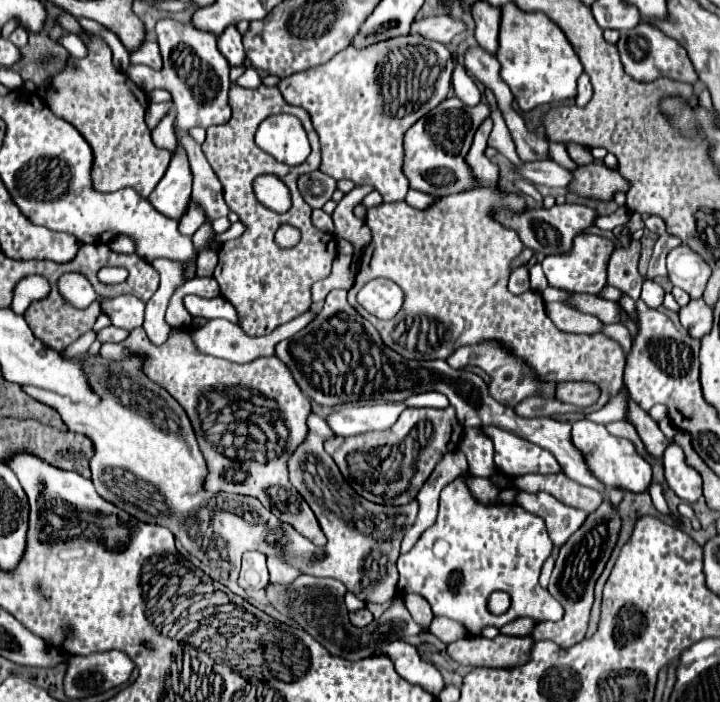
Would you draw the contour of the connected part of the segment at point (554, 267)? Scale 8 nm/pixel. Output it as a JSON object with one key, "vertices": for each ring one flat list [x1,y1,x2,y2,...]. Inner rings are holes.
{"vertices":[[582,234,574,238,574,246,568,254,556,254,546,256,542,260,544,274,554,288,566,288,570,292,586,292,586,294,600,294,606,286,606,266,610,260,610,254,614,252,614,246,608,238,594,236,594,234]]}

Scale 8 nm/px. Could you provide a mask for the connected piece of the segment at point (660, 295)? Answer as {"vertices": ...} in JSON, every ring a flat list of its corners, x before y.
{"vertices":[[644,278,644,284,642,284,642,296,640,296,648,306,652,308,660,308,662,306,662,300,664,300,664,290,658,282,654,282,652,278]]}

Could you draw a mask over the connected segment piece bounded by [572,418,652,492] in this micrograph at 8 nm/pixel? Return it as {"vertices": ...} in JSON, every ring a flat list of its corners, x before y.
{"vertices":[[582,418,582,420,574,422,572,440,574,440,576,448,582,450,584,458,588,462,588,468,594,472,594,476,602,484,606,484,606,488,618,486,618,488,624,488,630,492,642,492,650,486,652,468,646,460,642,460,636,446,628,438,616,438,616,436,608,434,608,430,602,424,594,424,588,418]]}

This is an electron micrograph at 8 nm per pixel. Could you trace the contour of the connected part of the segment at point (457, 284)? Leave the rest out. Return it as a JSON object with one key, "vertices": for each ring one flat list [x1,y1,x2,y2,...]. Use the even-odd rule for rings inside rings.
{"vertices":[[480,184,470,192,438,198,428,210,412,208,406,202,382,202,368,208,366,224,372,230,372,242,362,252,356,282,348,290,348,302,363,318,376,326,382,342,394,352,400,352,404,358,446,360,458,346,476,344,490,338,510,344,510,348,542,378,560,382,556,388,556,398,560,402,556,398,528,398,514,408,514,412,522,418,580,412,580,408,582,412,596,412,608,402,610,394,616,394,622,388,626,356,614,340,602,334,588,336,558,330,548,318,540,294,528,290,520,296,512,296,506,290,510,276,508,266,512,258,522,252,524,244,518,240,514,230,508,230,504,224,492,218,492,212,500,208,524,212,526,200,520,194,508,192,500,186,492,188],[378,276,396,280,404,292,404,304,392,320,378,320,356,302,356,292,368,280],[564,380,590,380,600,386,600,392,590,382]]}

